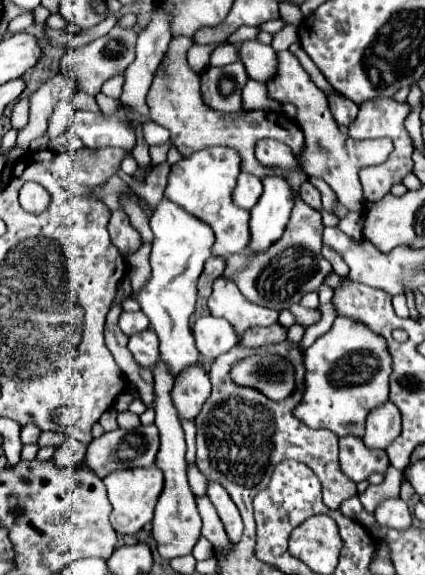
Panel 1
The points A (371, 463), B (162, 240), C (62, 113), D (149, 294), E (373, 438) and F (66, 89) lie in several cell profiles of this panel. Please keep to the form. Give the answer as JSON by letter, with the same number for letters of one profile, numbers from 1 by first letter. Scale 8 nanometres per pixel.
{"A":1,"B":2,"C":3,"D":2,"E":4,"F":5}

